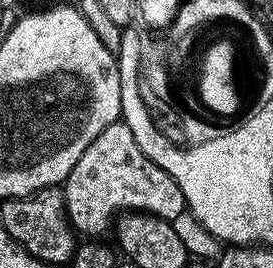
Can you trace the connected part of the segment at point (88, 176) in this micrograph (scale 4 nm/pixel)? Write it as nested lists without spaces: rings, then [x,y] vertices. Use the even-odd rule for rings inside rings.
[[[120,119],[103,127],[103,131],[99,131],[99,135],[91,139],[91,147],[87,147],[87,151],[79,155],[79,163],[71,167],[71,175],[67,175],[63,183],[63,192],[65,194],[65,214],[69,216],[69,224],[78,234],[85,233],[81,235],[89,239],[100,238],[105,235],[101,233],[107,232],[108,229],[110,232],[115,218],[126,211],[150,213],[153,217],[176,222],[177,216],[181,212],[184,214],[187,209],[183,191],[179,191],[179,183],[175,183],[175,179],[171,179],[171,175],[167,175],[163,167],[151,163],[151,159],[147,159],[147,155],[139,151],[139,143],[135,143],[135,135],[131,135],[131,127],[127,127]]]

